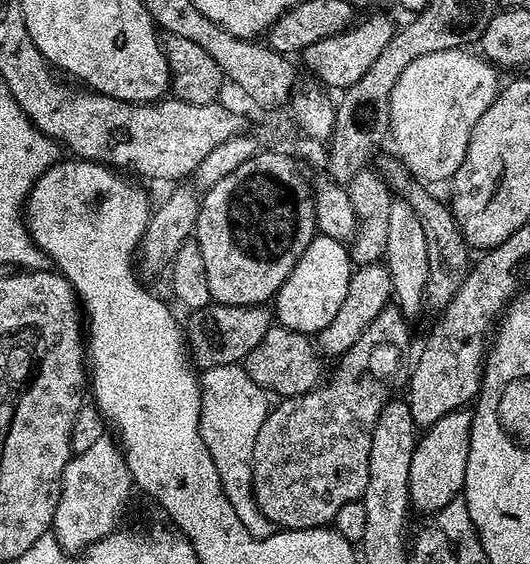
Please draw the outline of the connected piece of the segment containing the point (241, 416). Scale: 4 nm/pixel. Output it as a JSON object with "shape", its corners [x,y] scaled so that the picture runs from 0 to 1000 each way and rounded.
{"shape":[[[432,644],[387,652],[374,674],[377,690],[377,775],[385,775],[385,789],[392,789],[392,803],[400,803],[400,817],[408,817],[408,839],[415,839],[415,853],[438,902],[445,902],[445,917],[460,931],[460,938],[485,956],[513,947],[513,929],[498,917],[479,885],[479,784],[483,768],[491,768],[491,754],[498,754],[502,738],[509,734],[511,716],[502,716],[506,697],[475,668],[468,668],[457,644]]]}

